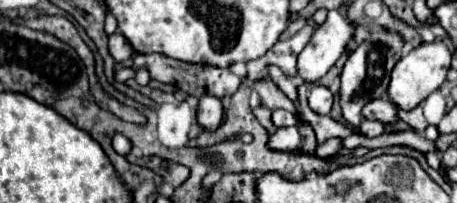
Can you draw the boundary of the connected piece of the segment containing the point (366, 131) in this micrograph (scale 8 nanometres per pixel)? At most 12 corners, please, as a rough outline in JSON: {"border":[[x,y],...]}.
{"border":[[362,119],[358,129],[366,137],[384,133],[380,121]]}

